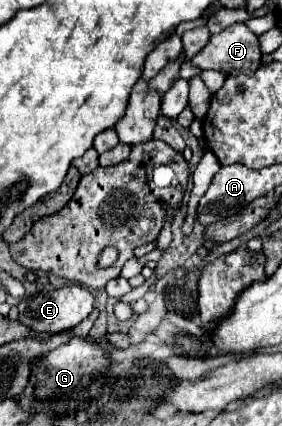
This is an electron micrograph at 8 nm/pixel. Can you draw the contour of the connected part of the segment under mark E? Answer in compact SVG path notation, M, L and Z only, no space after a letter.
M64 284L60 288L52 288L52 286L42 286L38 292L34 294L26 294L20 304L20 322L24 326L28 326L34 332L60 332L60 330L68 330L74 328L76 324L80 324L94 308L94 298L92 294L78 284Z

